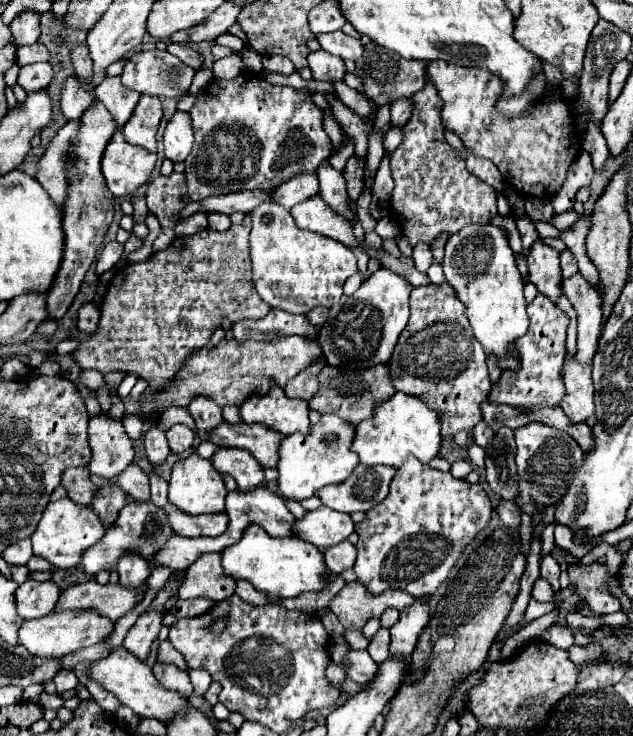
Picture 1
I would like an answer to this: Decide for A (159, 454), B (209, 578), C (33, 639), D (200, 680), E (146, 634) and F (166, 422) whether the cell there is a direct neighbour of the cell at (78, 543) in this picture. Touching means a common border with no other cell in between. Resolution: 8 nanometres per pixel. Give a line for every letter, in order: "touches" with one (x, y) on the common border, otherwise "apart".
A: apart
B: apart
C: apart
D: apart
E: apart
F: apart

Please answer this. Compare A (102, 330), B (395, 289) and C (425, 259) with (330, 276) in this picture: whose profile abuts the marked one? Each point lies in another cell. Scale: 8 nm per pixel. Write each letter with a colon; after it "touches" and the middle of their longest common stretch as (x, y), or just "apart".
A: touches (251, 267)
B: touches (336, 302)
C: apart

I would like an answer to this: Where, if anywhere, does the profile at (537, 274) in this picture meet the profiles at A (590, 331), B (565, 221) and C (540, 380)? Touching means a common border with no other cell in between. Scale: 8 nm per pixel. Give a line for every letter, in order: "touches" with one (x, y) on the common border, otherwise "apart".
A: touches (561, 289)
B: apart
C: touches (548, 297)

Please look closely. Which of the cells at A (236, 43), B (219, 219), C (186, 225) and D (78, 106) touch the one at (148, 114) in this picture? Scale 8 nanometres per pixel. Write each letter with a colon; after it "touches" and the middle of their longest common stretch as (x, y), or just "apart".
A: apart
B: apart
C: apart
D: apart

